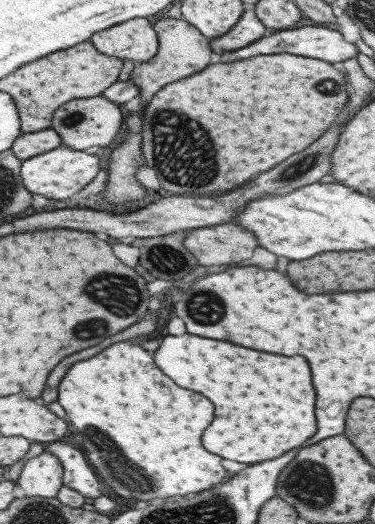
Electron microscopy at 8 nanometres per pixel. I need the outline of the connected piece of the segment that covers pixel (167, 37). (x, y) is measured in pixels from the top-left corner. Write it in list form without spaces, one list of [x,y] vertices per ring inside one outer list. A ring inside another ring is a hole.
[[[158,16],[152,19],[152,25],[157,36],[156,54],[145,63],[134,64],[129,78],[138,87],[141,108],[144,108],[152,95],[166,84],[202,70],[210,60],[209,40],[190,23],[181,19]]]

